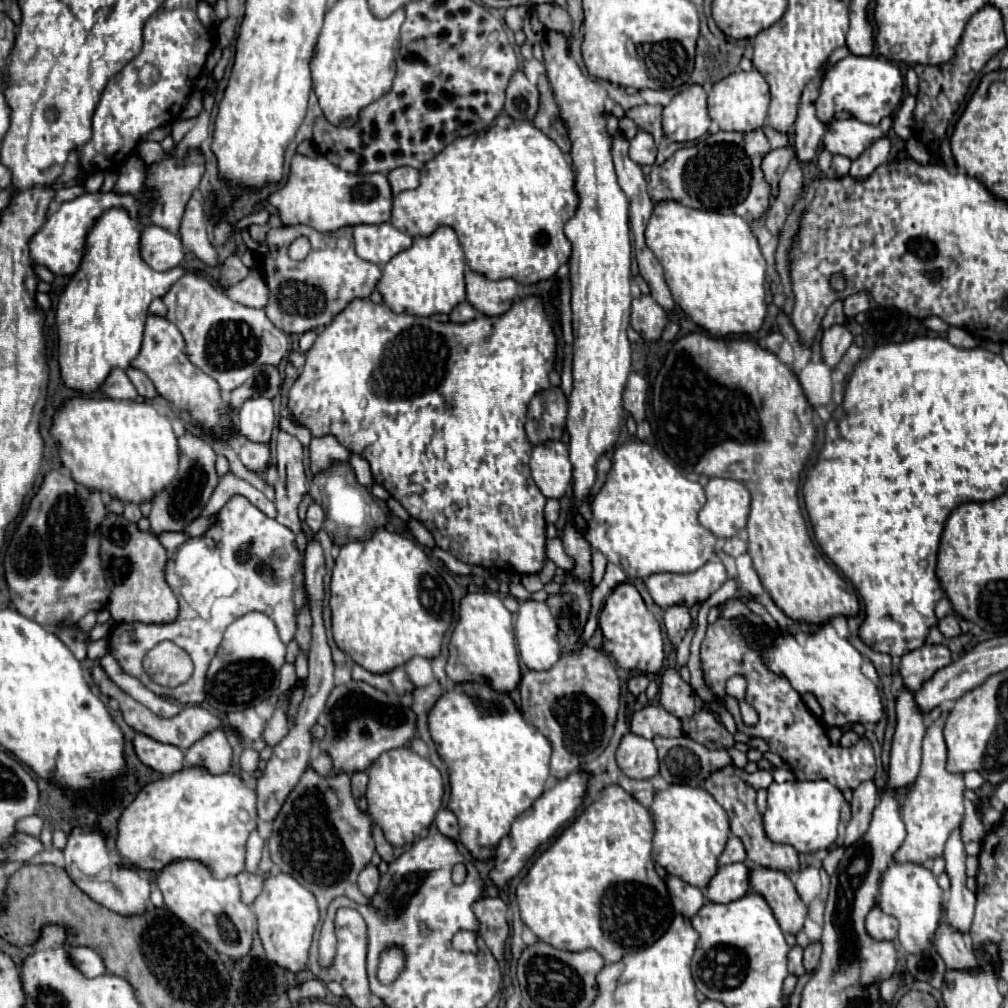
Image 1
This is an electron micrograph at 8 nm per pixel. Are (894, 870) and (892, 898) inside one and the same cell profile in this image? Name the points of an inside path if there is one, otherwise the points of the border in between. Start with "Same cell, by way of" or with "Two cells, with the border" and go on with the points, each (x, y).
Same cell, by way of (890, 884)

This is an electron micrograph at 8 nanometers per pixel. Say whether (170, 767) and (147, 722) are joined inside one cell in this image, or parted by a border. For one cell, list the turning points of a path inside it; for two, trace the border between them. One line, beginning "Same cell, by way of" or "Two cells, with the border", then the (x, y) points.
Two cells, with the border (137, 733), (146, 734), (153, 738), (153, 740), (178, 746), (181, 750), (185, 751)

